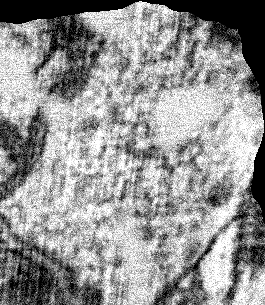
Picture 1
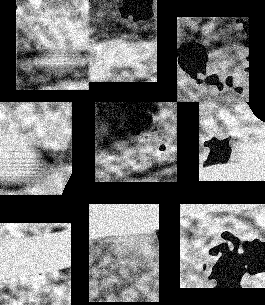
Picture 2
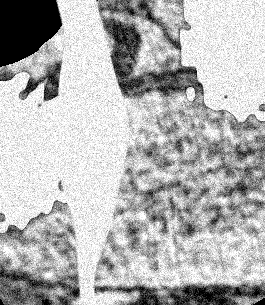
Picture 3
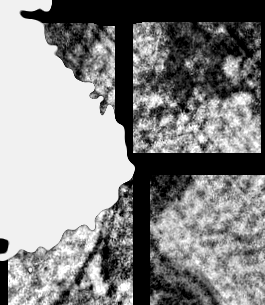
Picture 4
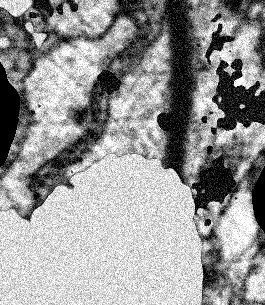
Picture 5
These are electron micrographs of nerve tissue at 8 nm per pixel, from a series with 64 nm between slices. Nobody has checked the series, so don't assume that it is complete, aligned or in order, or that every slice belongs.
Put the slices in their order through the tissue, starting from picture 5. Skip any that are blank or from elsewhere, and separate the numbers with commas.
5, 1, 3, 4, 2

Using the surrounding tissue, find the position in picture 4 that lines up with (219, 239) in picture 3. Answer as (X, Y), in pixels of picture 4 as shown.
(217, 145)

